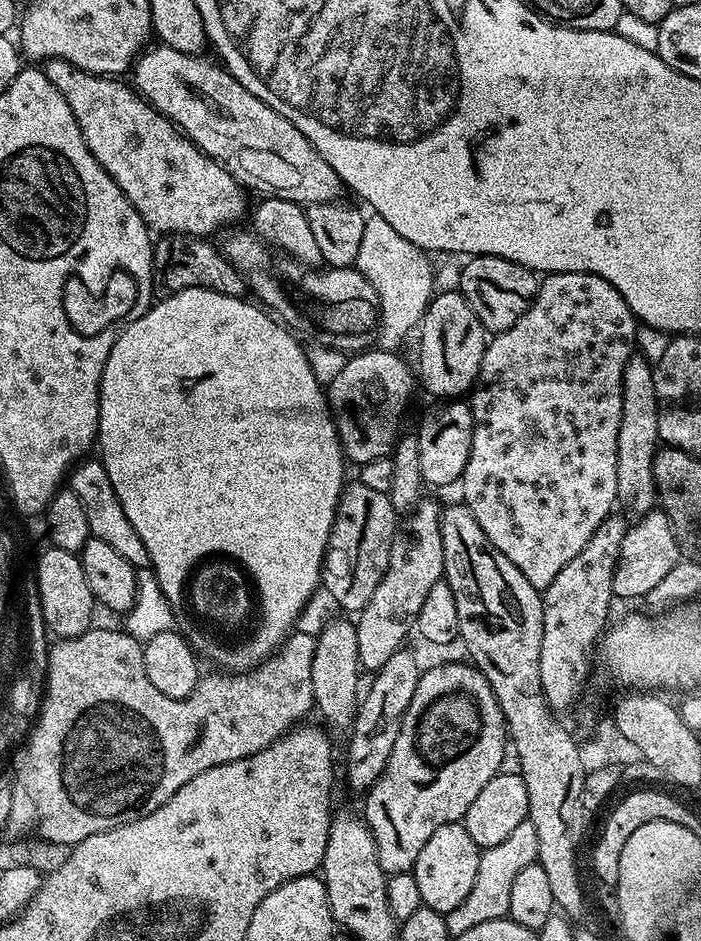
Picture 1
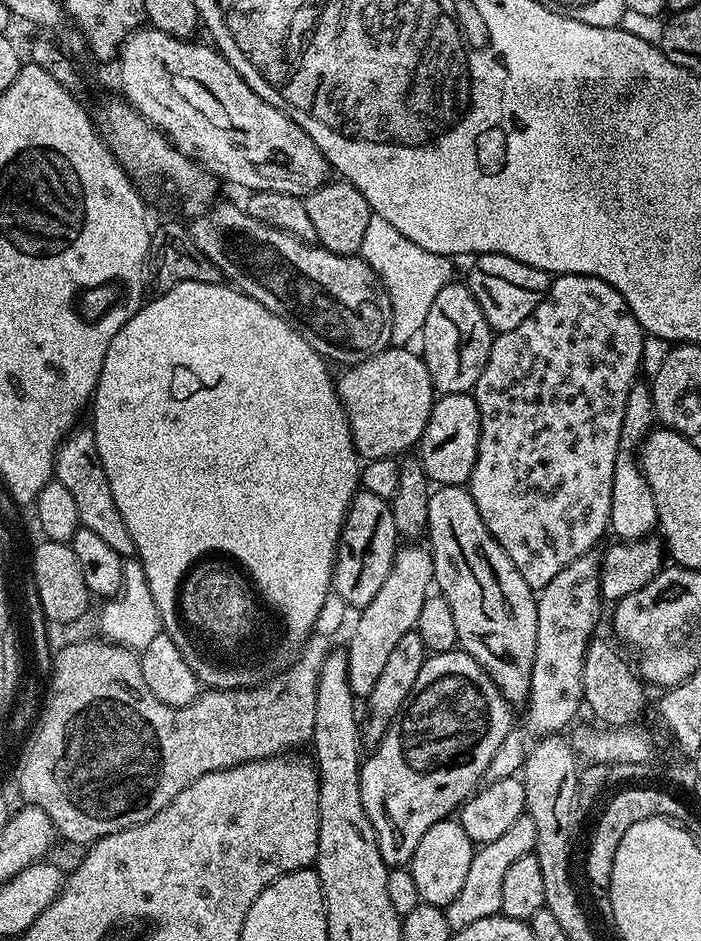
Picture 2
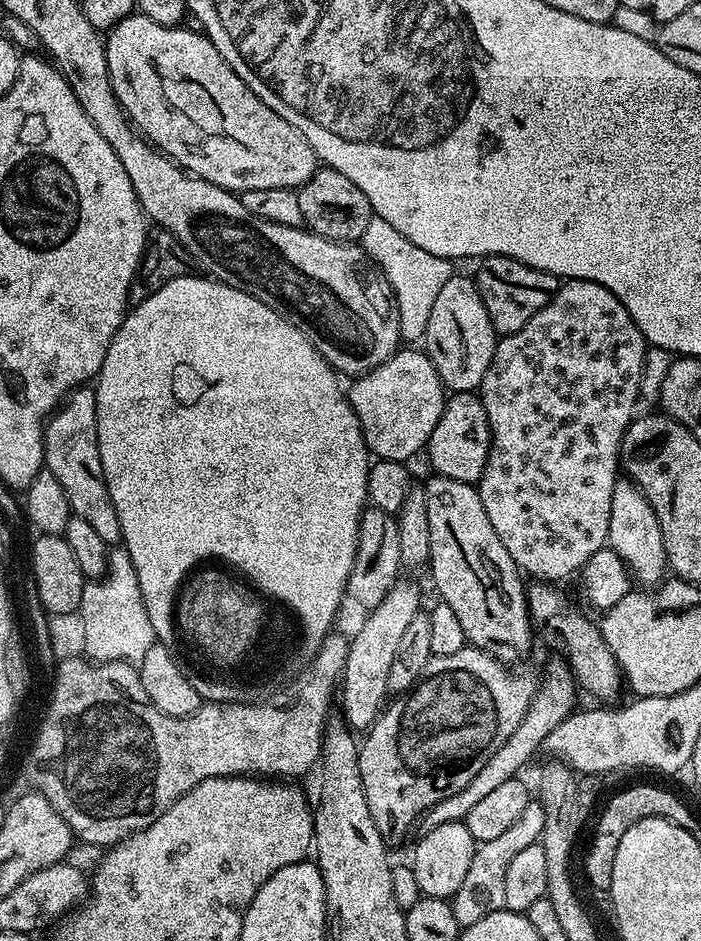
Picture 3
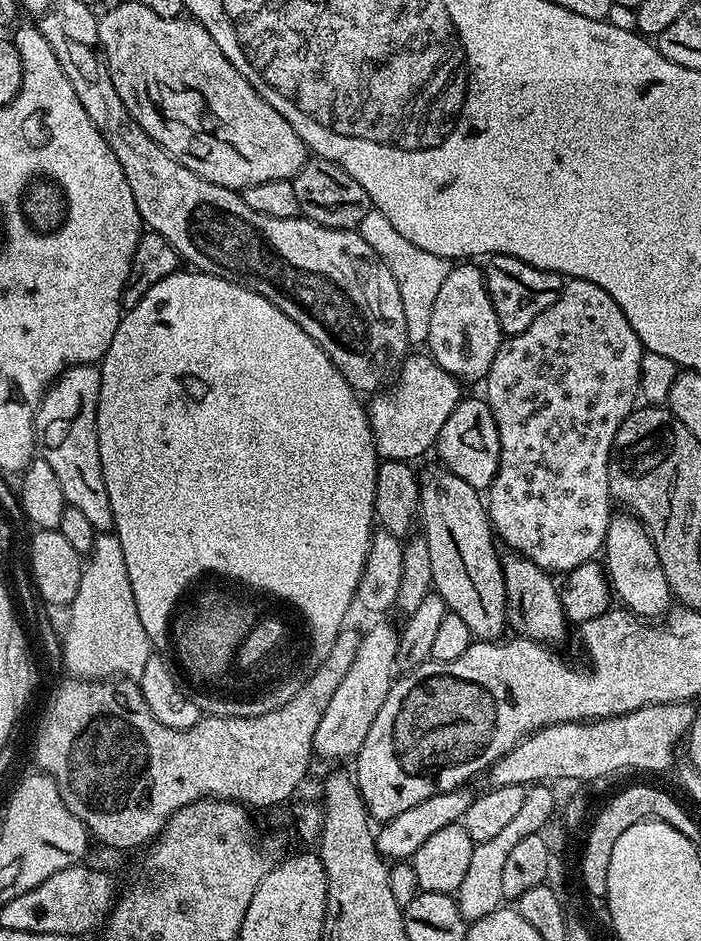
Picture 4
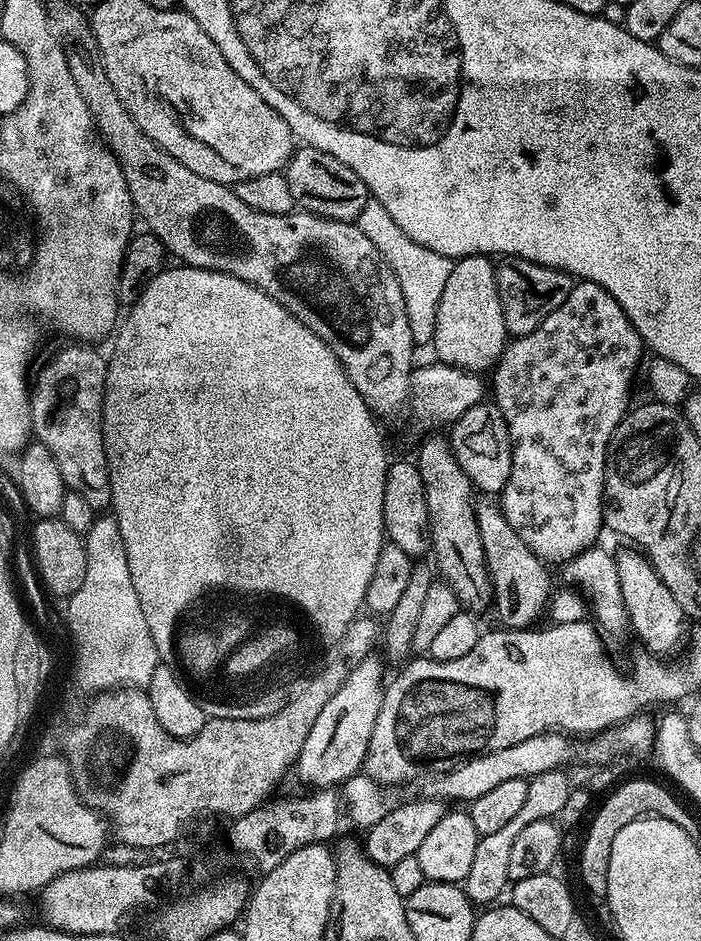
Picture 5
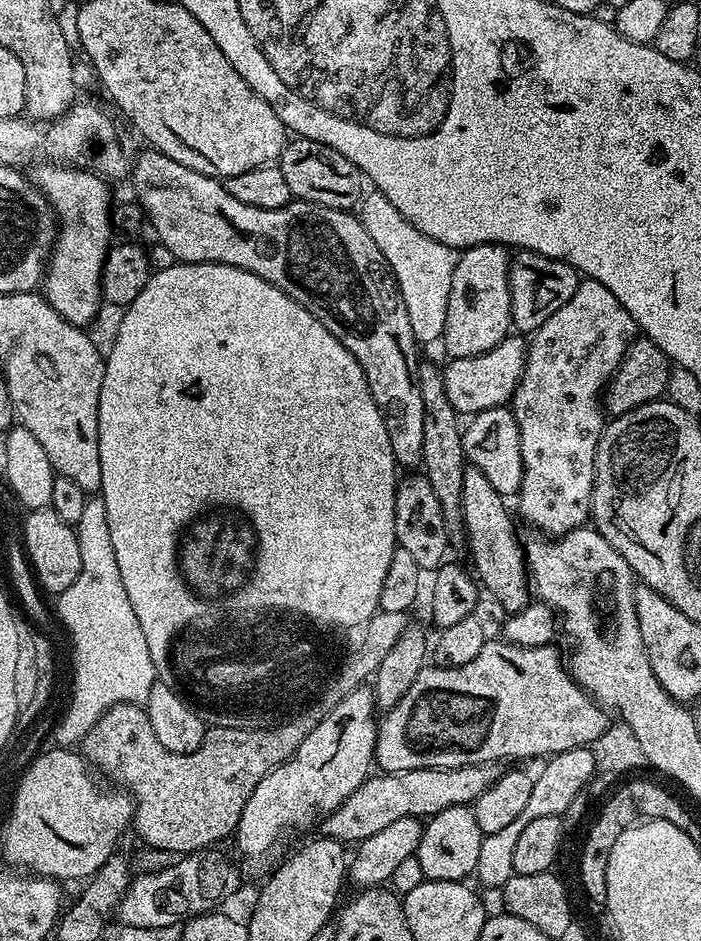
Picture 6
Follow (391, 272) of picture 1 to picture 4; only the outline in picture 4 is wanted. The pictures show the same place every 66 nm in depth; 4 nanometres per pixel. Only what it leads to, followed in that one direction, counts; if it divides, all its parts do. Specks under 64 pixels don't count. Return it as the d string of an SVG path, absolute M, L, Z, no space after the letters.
M370 211L366 218L362 218L358 229L360 236L374 246L374 250L390 266L394 274L394 282L398 282L398 294L402 294L402 311L406 314L406 330L409 345L427 345L430 334L430 318L434 311L434 298L438 298L438 290L442 282L446 282L446 274L454 266L453 261L442 258L438 254L430 254L430 250L422 250L422 246L414 246L407 238L402 238L394 225L390 223L386 214Z

